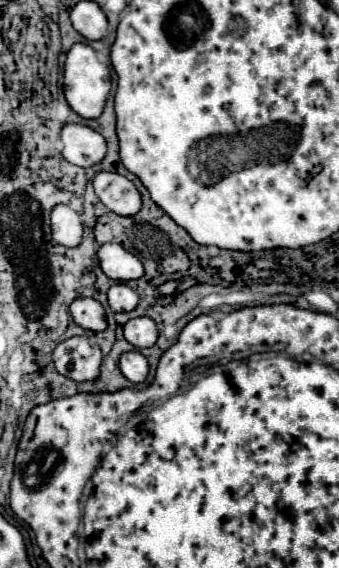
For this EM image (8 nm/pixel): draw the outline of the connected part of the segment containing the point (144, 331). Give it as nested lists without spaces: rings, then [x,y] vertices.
[[[143,316],[143,318],[133,318],[123,326],[123,334],[127,338],[127,342],[131,342],[135,348],[149,348],[155,346],[157,342],[157,326],[151,318]]]

